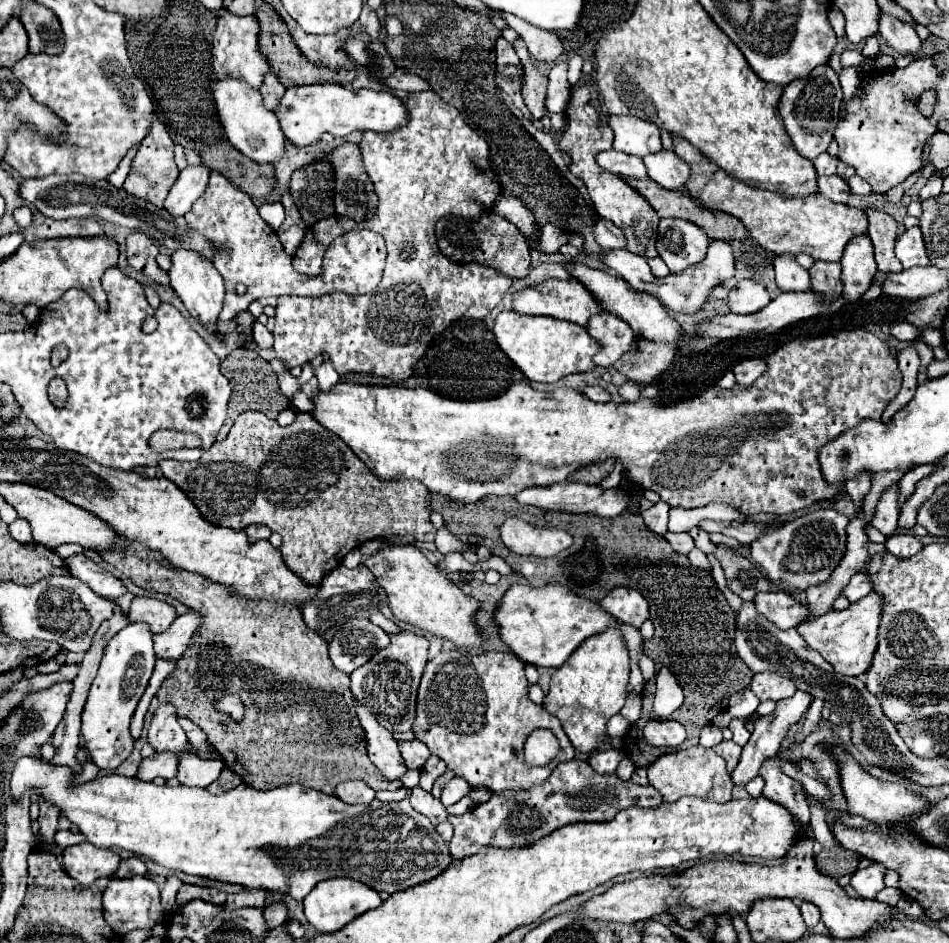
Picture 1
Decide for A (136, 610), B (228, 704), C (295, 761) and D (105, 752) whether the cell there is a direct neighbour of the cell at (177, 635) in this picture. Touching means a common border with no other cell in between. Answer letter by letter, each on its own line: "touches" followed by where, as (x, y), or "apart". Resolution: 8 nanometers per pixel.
A: touches (168, 627)
B: apart
C: touches (195, 632)
D: touches (153, 646)

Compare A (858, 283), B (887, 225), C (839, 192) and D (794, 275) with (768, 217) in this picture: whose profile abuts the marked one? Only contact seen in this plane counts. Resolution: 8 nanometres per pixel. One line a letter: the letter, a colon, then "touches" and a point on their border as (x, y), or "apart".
A: touches (848, 243)
B: touches (869, 222)
C: touches (831, 200)
D: touches (784, 254)

